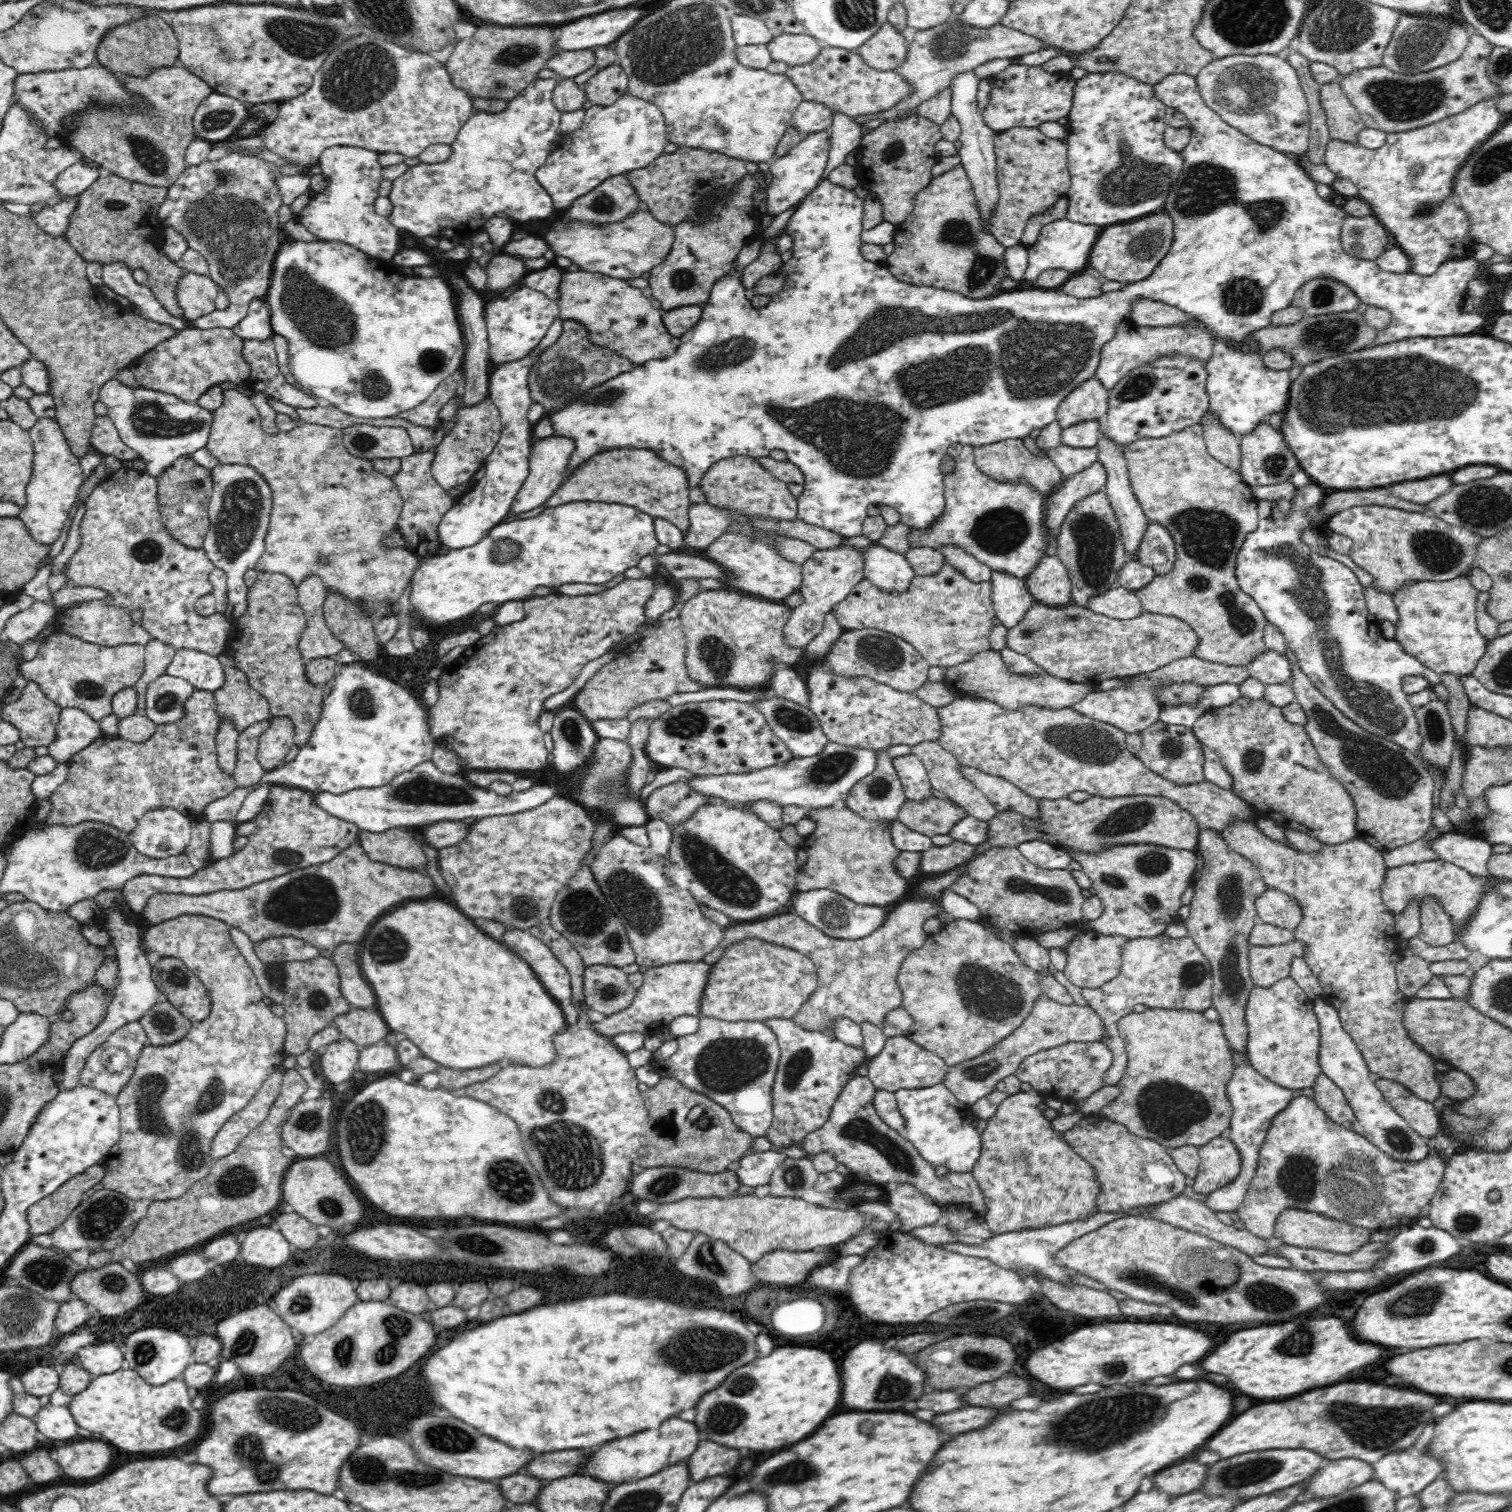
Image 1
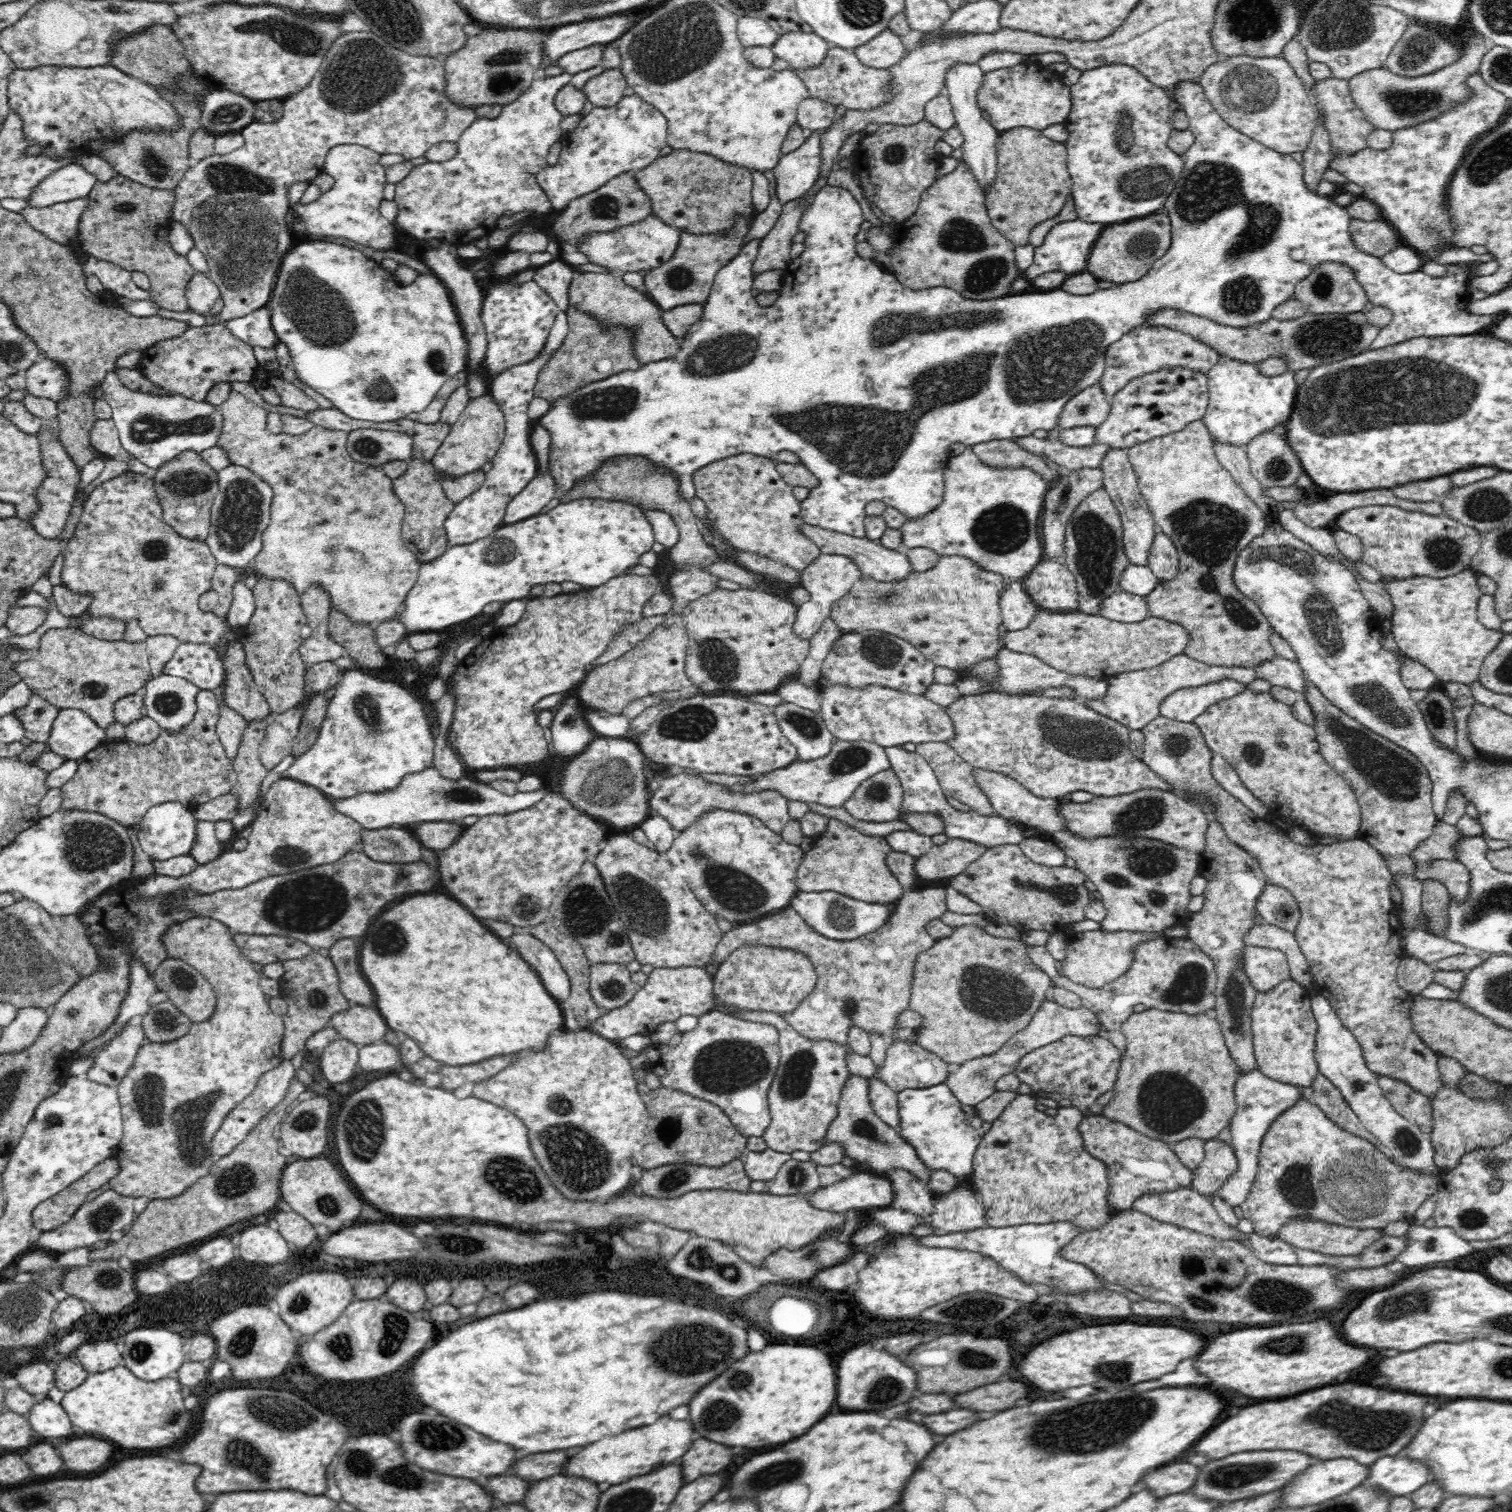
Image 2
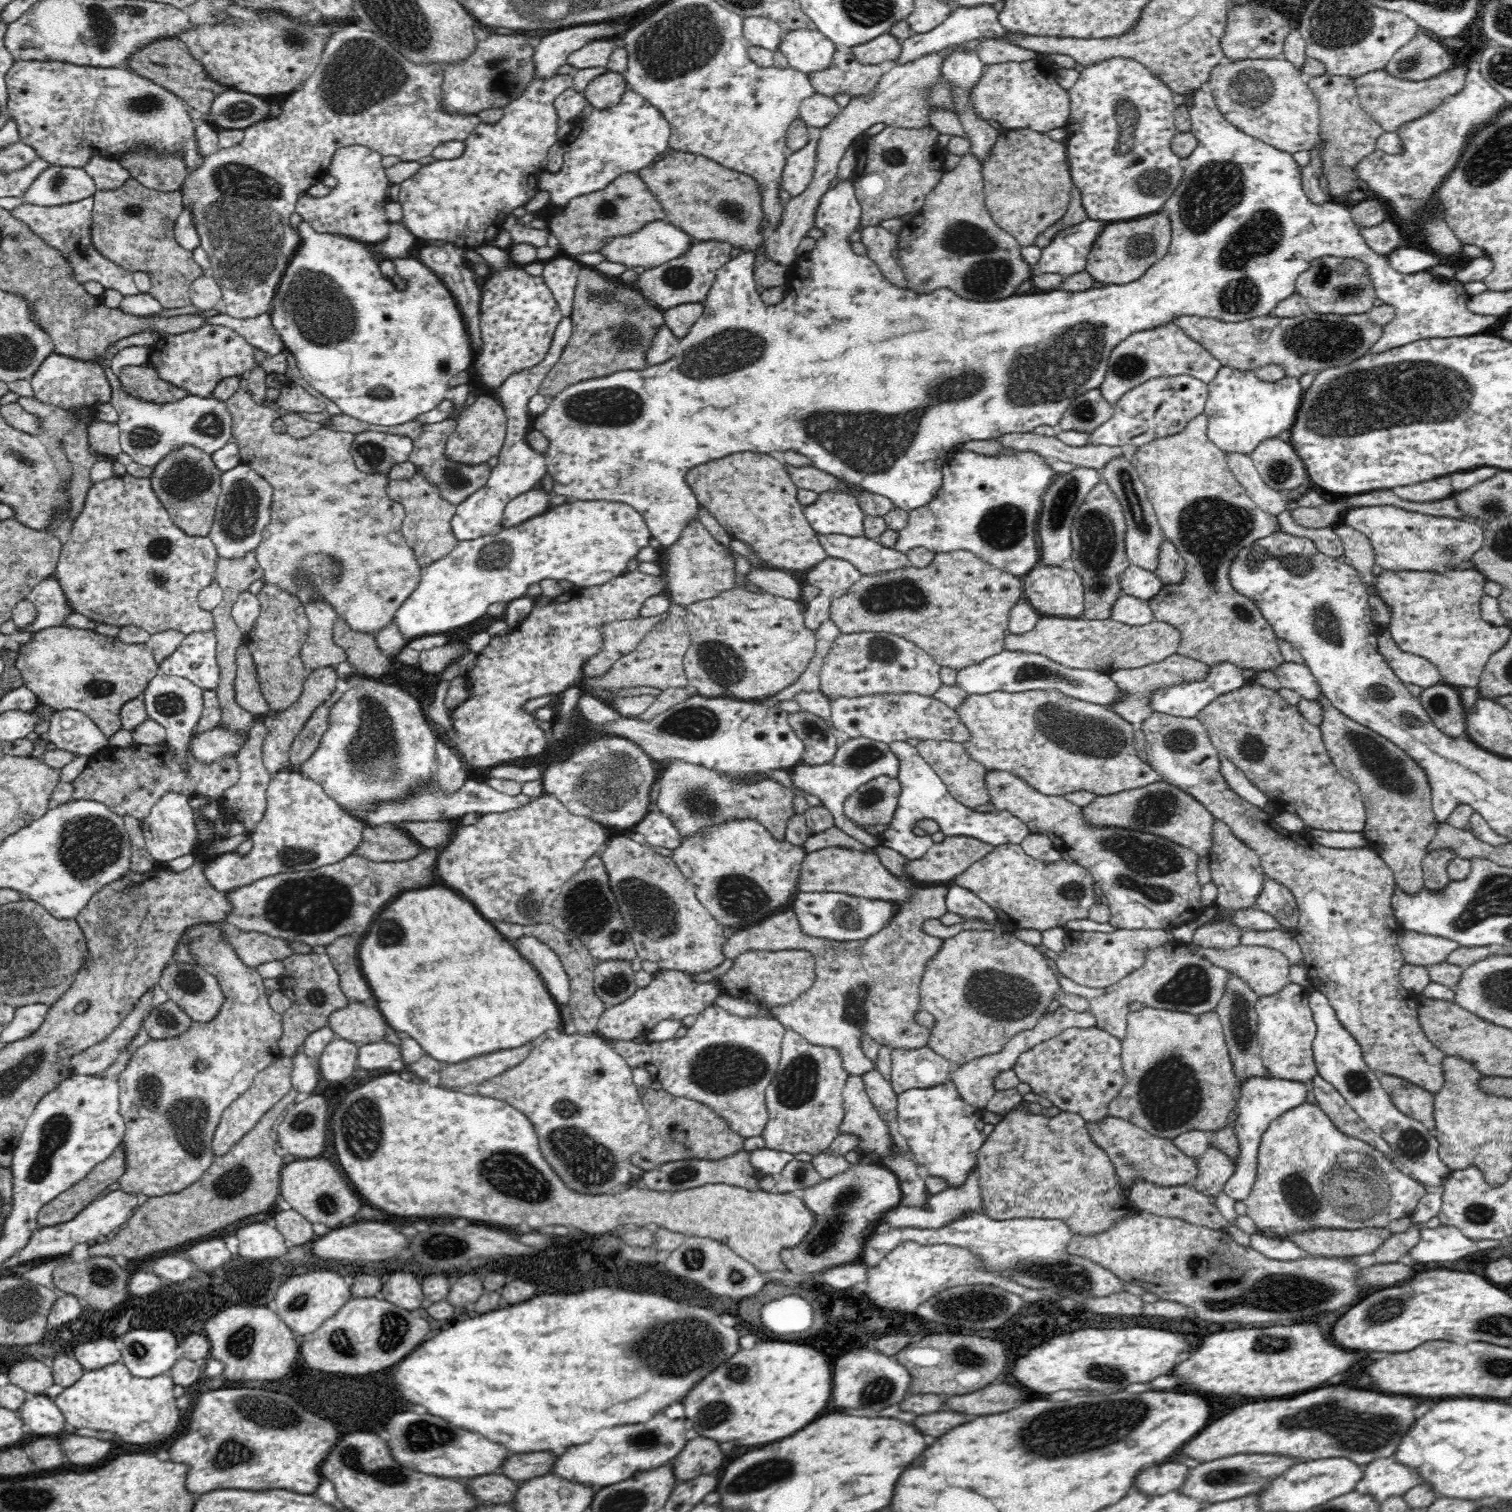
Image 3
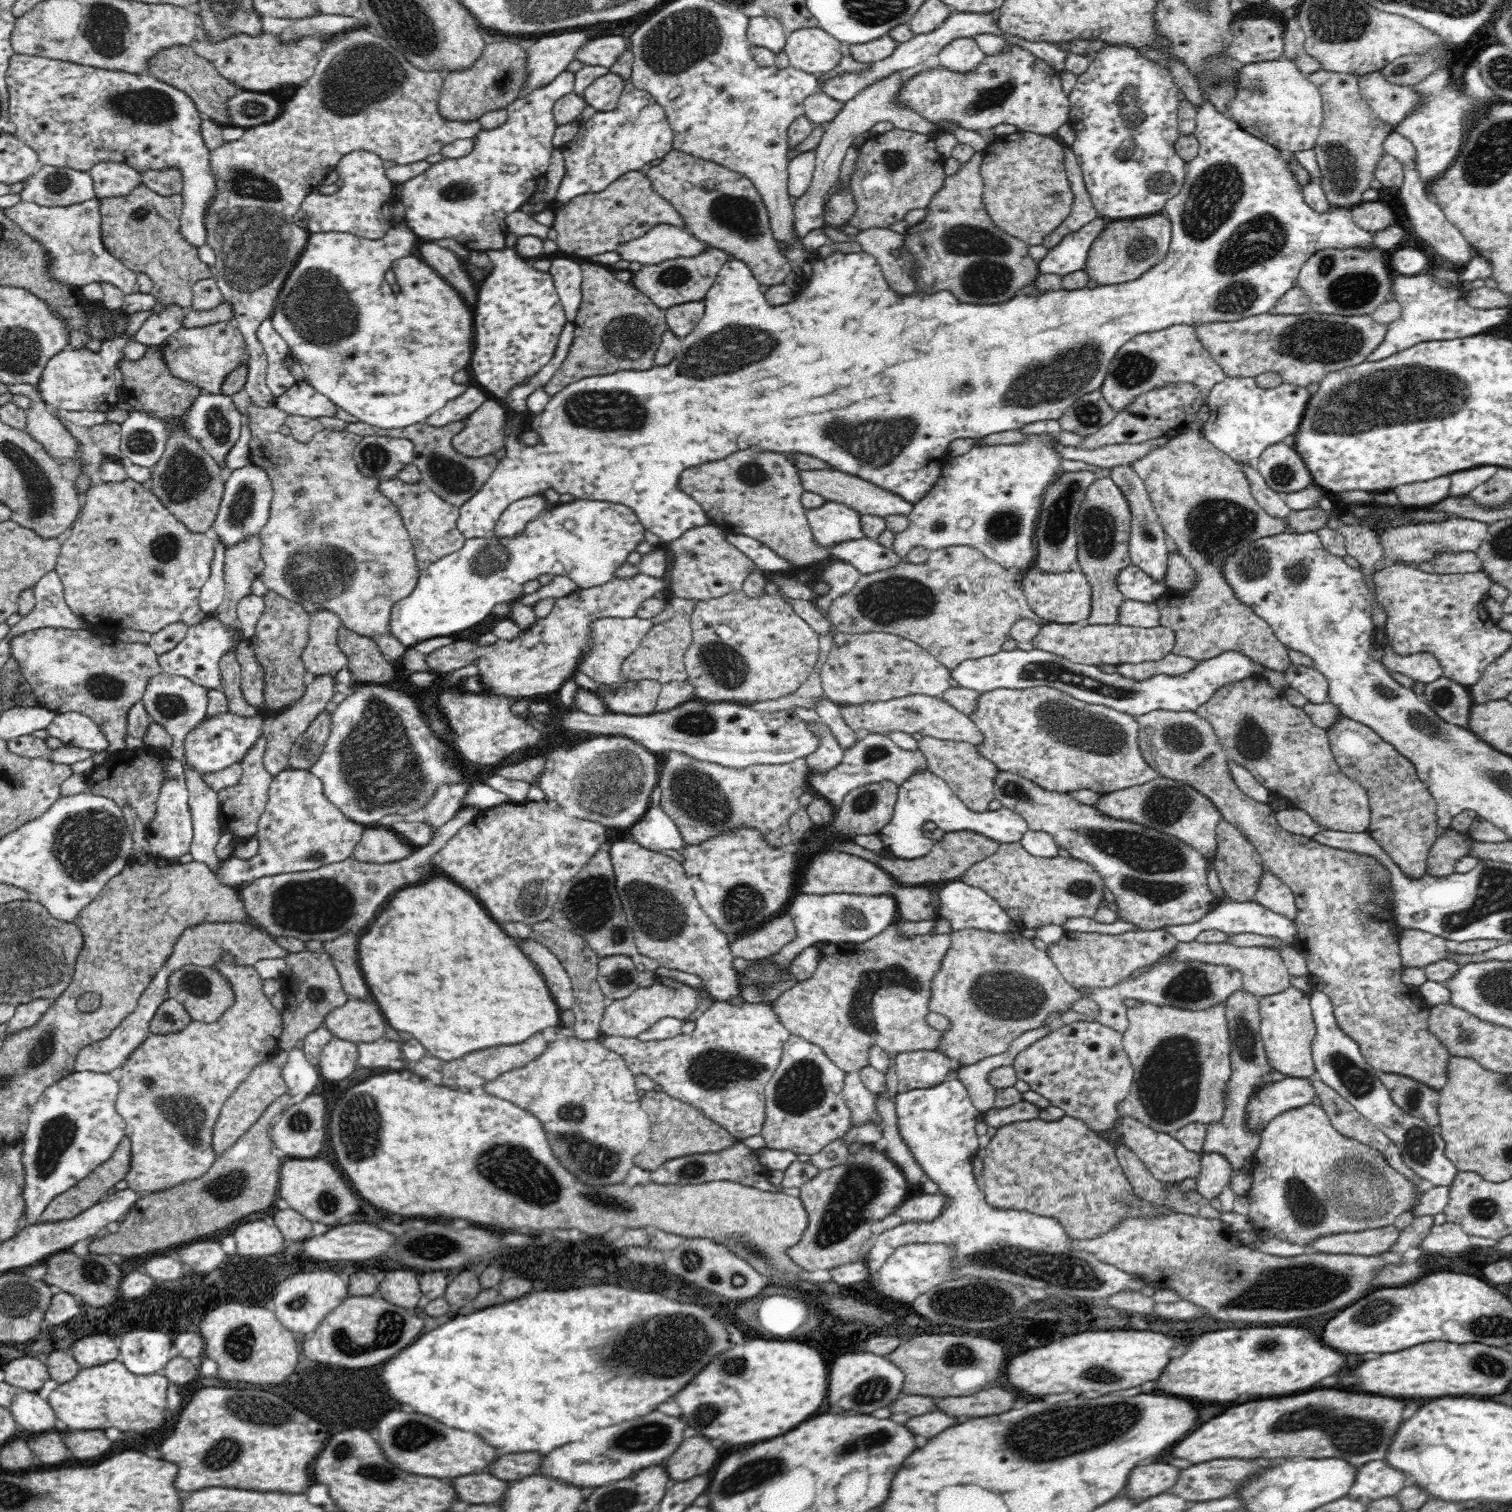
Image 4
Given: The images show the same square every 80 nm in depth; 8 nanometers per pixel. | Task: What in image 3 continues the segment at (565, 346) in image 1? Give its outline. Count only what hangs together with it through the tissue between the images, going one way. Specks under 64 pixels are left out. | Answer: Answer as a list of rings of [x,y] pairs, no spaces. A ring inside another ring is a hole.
[[[582,265],[579,270],[574,304],[571,314],[573,333],[561,359],[545,376],[539,393],[553,398],[568,385],[576,384],[588,378],[598,378],[614,374],[620,370],[644,370],[649,366],[647,352],[656,331],[665,324],[663,310],[656,307],[634,285],[620,283],[606,276],[592,266]],[[622,324],[630,324],[640,332],[642,340],[636,346],[620,348],[614,340],[614,334],[622,328]]]

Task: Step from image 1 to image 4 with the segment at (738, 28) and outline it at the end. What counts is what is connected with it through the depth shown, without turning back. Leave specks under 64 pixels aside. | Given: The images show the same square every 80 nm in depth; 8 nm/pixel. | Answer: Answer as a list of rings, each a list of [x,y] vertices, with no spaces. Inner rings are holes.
[[[773,17],[750,18],[747,33],[752,46],[763,47],[774,54],[782,52],[786,46],[784,27]]]

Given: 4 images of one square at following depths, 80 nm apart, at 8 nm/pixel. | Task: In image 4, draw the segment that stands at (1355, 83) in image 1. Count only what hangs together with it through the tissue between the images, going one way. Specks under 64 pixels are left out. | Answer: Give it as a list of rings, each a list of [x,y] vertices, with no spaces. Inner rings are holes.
[[[1379,71],[1359,76],[1362,98],[1380,121],[1397,125],[1419,106],[1420,95],[1409,86],[1392,85]]]

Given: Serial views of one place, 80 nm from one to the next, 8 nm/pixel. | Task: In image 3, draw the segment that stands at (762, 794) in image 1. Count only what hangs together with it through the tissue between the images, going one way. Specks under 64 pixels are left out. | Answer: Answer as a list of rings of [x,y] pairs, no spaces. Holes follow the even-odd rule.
[[[858,737],[849,739],[846,742],[841,741],[832,762],[821,765],[798,763],[791,771],[788,769],[788,772],[796,788],[818,796],[821,804],[832,813],[835,825],[840,830],[843,830],[846,834],[864,844],[864,846],[876,848],[881,843],[879,835],[869,834],[864,829],[856,827],[854,823],[850,822],[843,813],[844,801],[859,786],[879,776],[884,775],[897,780],[900,772],[900,759],[900,755],[892,752],[890,743],[880,742],[879,740],[872,740],[866,737]]]

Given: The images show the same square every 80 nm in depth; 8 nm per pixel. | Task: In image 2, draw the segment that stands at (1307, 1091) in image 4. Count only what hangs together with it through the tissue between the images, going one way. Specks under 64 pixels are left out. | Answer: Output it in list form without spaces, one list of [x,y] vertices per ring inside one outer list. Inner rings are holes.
[[[1259,1070],[1239,1075],[1235,1082],[1237,1111],[1231,1118],[1231,1146],[1235,1150],[1237,1169],[1217,1190],[1217,1196],[1230,1202],[1233,1207],[1241,1206],[1250,1194],[1258,1170],[1258,1156],[1262,1139],[1274,1119],[1302,1099],[1301,1087],[1286,1084],[1264,1076]]]

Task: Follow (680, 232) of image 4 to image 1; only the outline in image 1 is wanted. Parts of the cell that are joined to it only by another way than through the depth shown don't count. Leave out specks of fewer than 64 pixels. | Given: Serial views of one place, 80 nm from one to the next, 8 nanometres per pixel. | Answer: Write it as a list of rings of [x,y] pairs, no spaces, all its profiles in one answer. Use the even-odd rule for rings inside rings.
[[[645,206],[623,221],[602,227],[573,226],[562,218],[543,239],[557,256],[571,258],[574,264],[582,267],[582,271],[598,272],[625,281],[627,278],[640,278],[640,274],[662,264],[672,251],[675,232],[670,224],[660,222]]]

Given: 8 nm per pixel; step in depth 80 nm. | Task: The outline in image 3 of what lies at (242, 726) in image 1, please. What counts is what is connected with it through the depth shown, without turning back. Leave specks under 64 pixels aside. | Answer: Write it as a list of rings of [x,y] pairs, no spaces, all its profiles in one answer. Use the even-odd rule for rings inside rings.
[[[242,644],[237,648],[236,702],[254,715],[270,713],[267,699],[262,694],[257,669],[251,651]]]

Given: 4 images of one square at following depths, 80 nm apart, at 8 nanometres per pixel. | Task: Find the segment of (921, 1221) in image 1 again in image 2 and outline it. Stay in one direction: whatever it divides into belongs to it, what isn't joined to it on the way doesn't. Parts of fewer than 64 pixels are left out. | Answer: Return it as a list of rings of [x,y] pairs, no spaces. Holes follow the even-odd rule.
[[[892,1168],[888,1177],[894,1189],[892,1207],[920,1216],[928,1216],[934,1212],[934,1194],[927,1186],[922,1186],[920,1178],[910,1170]]]

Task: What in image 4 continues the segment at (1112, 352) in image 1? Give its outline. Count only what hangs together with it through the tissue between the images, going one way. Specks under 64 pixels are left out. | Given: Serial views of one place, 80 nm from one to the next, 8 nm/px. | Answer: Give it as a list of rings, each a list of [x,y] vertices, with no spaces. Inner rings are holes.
[[[1174,325],[1164,330],[1136,335],[1126,342],[1111,360],[1100,391],[1118,413],[1127,409],[1141,394],[1182,383],[1194,385],[1200,391],[1204,404],[1207,404],[1214,386],[1226,377],[1222,367],[1199,341],[1195,327]]]

